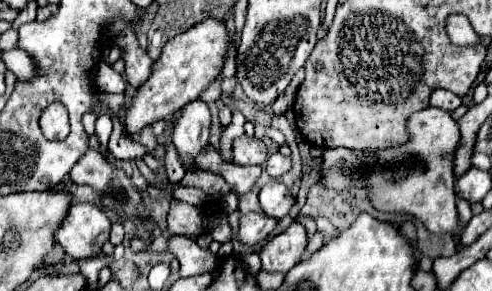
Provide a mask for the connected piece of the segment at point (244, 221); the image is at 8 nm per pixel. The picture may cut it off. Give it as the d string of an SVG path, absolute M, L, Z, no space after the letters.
M245 213L239 219L239 241L245 245L257 245L277 225L277 219L265 213Z

